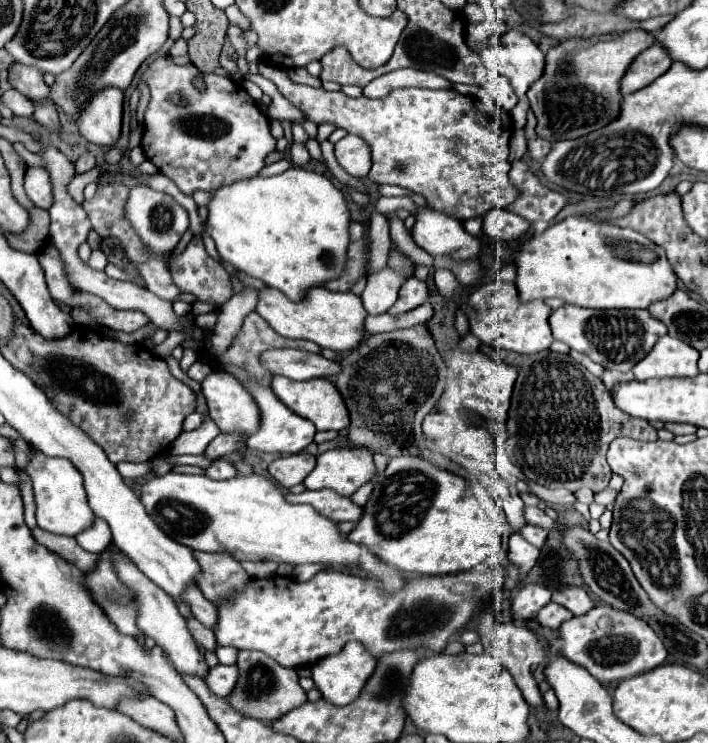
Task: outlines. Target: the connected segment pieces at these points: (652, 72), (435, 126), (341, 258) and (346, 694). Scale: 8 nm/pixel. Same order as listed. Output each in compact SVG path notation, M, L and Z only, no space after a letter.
M659 44L651 46L641 56L635 58L631 70L627 70L627 74L623 76L623 96L649 86L659 76L663 76L671 68L671 64L673 60L667 54L667 50L663 50L663 46Z
M259 62L259 74L269 78L279 92L293 102L315 124L333 122L345 128L349 134L361 136L371 144L373 168L367 174L377 184L395 184L411 192L425 196L427 204L439 212L451 214L457 220L481 218L487 210L497 206L509 206L519 198L519 190L509 182L509 122L511 118L493 118L477 108L477 100L463 96L455 90L423 90L423 88L399 88L387 94L387 98L369 100L365 96L349 98L343 92L327 92L323 88L311 88L291 82L287 70L269 62Z
M293 166L277 176L255 176L215 188L207 204L205 232L215 240L217 252L225 262L263 280L267 286L281 290L295 302L303 300L307 288L323 286L323 282L337 278L343 272L349 246L349 222L351 216L341 190L337 190L329 178Z
M349 642L339 654L327 656L327 658L321 658L319 662L315 662L311 666L311 678L315 680L317 690L321 692L321 696L327 702L331 702L333 706L347 706L359 696L365 682L375 672L375 666L377 666L375 658L371 658L371 654L367 654L367 648L361 642Z

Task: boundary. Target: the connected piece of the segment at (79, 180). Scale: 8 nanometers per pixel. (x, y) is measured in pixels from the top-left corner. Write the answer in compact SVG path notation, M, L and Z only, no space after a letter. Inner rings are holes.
M93 168L93 170L87 172L87 174L77 174L77 176L69 182L69 186L67 186L69 196L71 196L77 204L83 204L83 188L85 188L89 182L97 180L99 174L101 174L101 168Z

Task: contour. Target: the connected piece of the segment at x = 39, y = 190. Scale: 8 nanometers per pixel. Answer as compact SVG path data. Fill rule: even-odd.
M27 168L25 170L25 192L35 208L49 210L53 202L53 186L49 172L43 168Z

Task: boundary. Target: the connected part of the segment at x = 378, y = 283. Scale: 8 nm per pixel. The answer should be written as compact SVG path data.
M385 268L379 274L371 274L367 278L367 286L361 294L367 314L371 314L371 316L385 314L395 304L397 292L403 282L405 282L405 278L391 268Z

